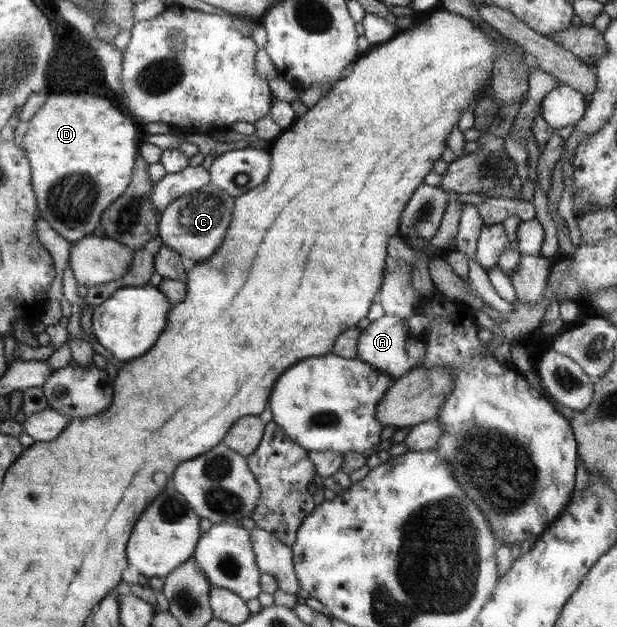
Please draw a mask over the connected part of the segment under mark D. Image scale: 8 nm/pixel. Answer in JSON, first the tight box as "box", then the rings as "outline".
{"box":[22,94,140,244],"outline":[[[77,94],[77,96],[49,96],[47,102],[43,104],[43,108],[36,112],[34,116],[28,121],[28,130],[22,138],[22,145],[25,148],[28,160],[33,160],[33,185],[37,184],[37,200],[41,202],[41,217],[45,219],[53,230],[55,230],[61,237],[65,238],[72,244],[87,237],[87,234],[92,235],[93,230],[99,226],[99,222],[103,219],[104,212],[131,186],[133,166],[135,166],[135,158],[140,153],[140,148],[137,148],[137,126],[131,118],[127,118],[121,110],[117,110],[107,98],[97,98],[97,96],[87,96],[87,94]]]}

